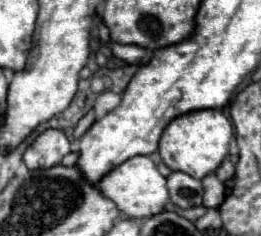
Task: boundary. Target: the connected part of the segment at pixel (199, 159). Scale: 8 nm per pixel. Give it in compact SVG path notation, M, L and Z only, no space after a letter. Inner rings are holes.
M196 110L184 116L176 116L162 132L160 158L170 170L180 170L192 178L204 178L212 174L228 156L228 146L234 130L230 120L220 110Z

